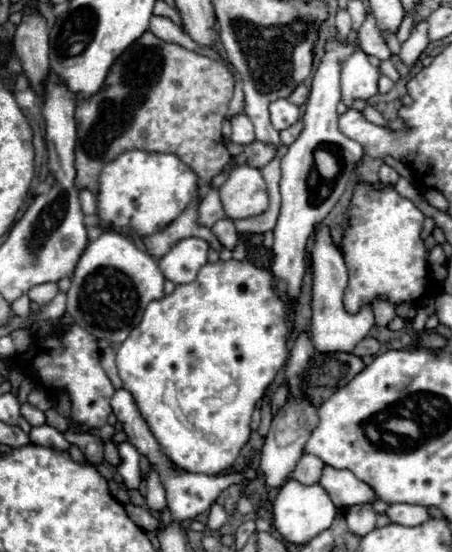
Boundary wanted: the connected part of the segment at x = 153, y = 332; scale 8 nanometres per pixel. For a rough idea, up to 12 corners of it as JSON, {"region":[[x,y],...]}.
{"region":[[207,262],[117,348],[163,452],[229,470],[287,360],[287,302]]}

